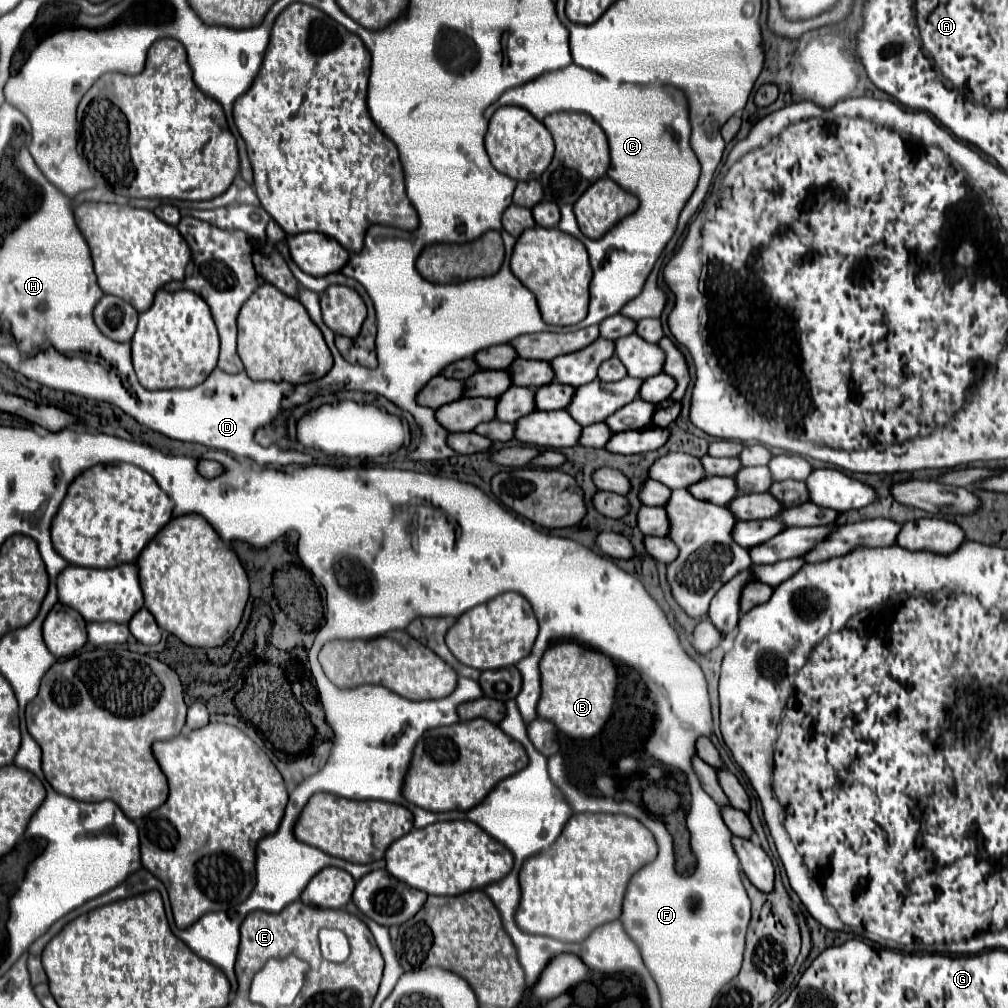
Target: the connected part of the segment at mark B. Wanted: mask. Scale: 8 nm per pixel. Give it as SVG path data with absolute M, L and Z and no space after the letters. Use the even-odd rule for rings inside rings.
M577 642L551 646L541 660L541 700L537 712L549 718L557 730L571 738L593 738L607 722L617 688L617 668L601 652L593 652Z

